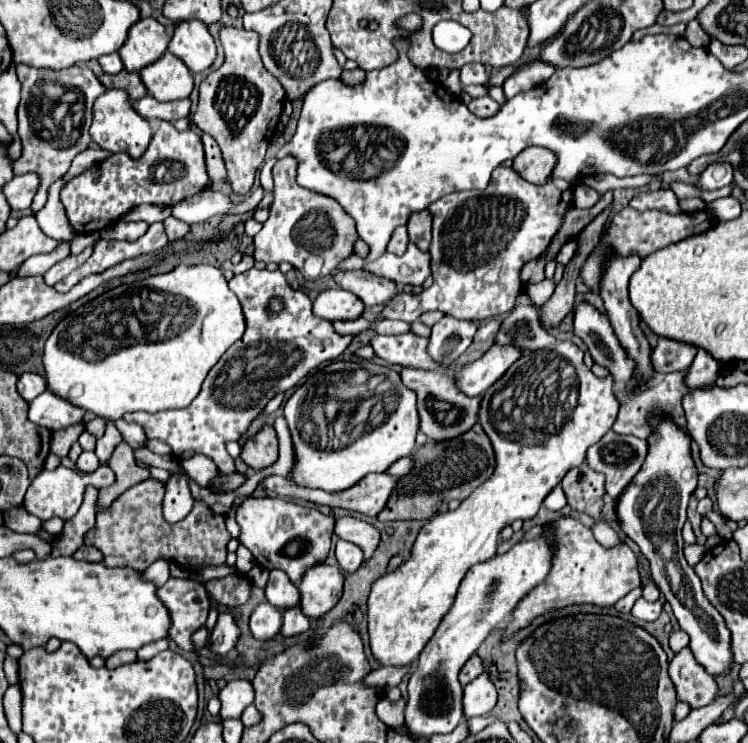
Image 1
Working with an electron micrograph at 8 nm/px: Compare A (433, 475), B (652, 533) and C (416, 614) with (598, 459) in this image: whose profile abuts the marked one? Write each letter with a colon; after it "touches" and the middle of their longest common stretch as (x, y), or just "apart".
A: apart
B: touches (639, 469)
C: touches (595, 443)

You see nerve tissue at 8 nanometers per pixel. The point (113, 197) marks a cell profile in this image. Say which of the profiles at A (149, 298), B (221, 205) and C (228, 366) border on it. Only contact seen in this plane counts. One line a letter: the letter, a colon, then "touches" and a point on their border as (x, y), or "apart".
A: apart
B: touches (189, 196)
C: apart

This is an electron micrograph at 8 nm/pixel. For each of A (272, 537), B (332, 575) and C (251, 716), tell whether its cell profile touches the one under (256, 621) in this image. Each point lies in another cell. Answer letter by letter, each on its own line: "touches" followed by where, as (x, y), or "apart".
A: apart
B: apart
C: apart

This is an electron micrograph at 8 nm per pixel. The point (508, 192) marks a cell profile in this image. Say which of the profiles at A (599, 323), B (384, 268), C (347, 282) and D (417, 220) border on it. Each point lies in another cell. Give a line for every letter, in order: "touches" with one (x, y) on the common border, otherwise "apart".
A: apart
B: touches (429, 263)
C: touches (393, 297)
D: touches (431, 228)

